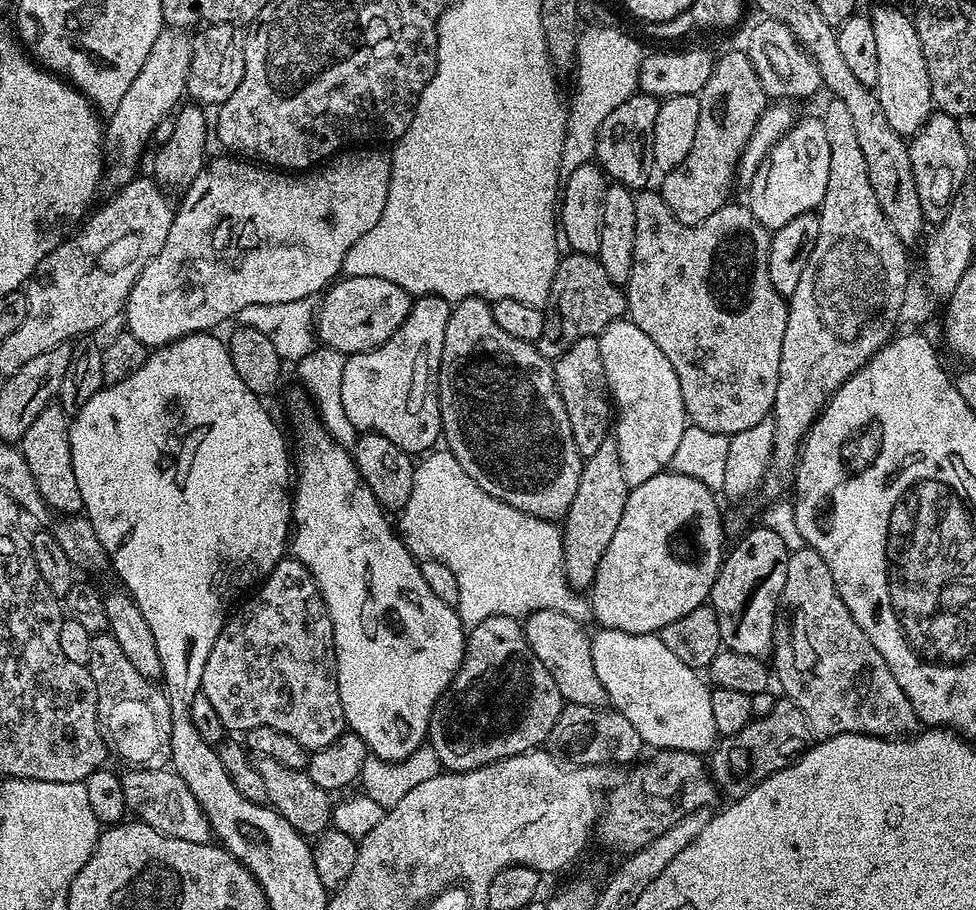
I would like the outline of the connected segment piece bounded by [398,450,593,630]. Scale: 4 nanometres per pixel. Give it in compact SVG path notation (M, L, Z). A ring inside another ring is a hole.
M432 450L421 460L424 461L416 464L410 498L398 512L398 535L413 556L420 560L437 560L452 571L458 581L458 602L454 607L465 629L470 630L491 616L526 618L531 612L551 608L566 613L579 624L587 625L593 619L591 599L568 585L564 573L564 538L553 521L539 520L486 494L486 490L462 470L452 452Z

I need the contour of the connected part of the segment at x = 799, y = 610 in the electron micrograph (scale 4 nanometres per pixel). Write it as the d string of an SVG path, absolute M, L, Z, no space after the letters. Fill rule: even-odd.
M804 547L789 555L782 600L786 608L788 604L792 621L788 624L788 636L775 637L774 672L780 675L779 691L806 714L813 737L841 736L847 732L903 737L906 701L902 686L890 674L886 658L874 650L870 638L862 634L862 626L846 610L846 602L842 602L830 570L822 562L822 554Z

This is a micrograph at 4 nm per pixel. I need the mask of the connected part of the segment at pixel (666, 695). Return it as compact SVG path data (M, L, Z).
M600 628L597 633L591 637L594 674L602 682L607 703L638 730L641 741L652 750L711 753L718 733L710 706L712 688L705 677L676 657L659 635L630 634L613 628Z

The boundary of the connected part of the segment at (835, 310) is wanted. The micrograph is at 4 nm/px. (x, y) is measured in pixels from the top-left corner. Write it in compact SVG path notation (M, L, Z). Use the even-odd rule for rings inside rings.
M835 98L829 101L822 119L830 150L830 178L826 178L824 202L818 209L820 233L818 242L814 242L810 262L806 262L806 270L802 270L802 279L798 281L794 294L787 297L788 321L786 334L782 336L782 362L778 370L781 390L774 394L770 413L774 426L770 476L776 480L793 479L804 437L812 429L812 423L820 417L824 405L839 390L842 382L863 368L870 357L892 339L898 328L902 294L910 279L908 260L904 257L906 245L896 237L894 230L890 230L890 222L882 214L878 198L874 198L874 186L870 186L870 174L866 174L866 158L854 135L854 122L846 102Z

